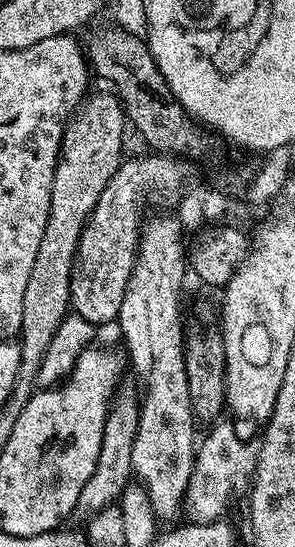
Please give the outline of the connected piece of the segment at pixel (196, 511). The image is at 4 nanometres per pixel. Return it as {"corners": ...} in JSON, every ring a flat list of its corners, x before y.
{"corners":[[231,420,217,421,210,434,201,439,192,464,190,482,184,495,184,514,189,523,210,524,221,516,230,500,249,489,256,469,257,449,244,442,237,434,237,425]]}

